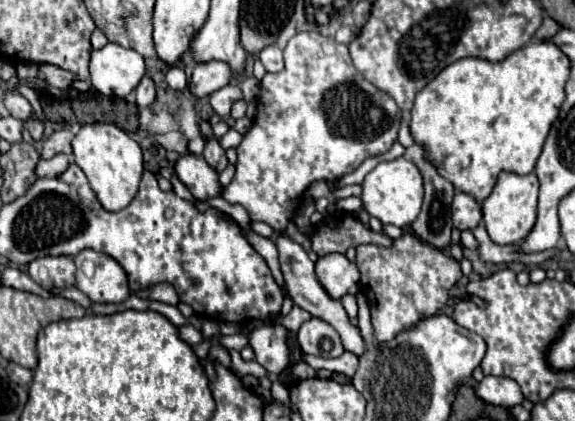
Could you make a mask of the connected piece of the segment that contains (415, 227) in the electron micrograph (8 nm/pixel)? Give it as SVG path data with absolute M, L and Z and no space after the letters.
M412 145L412 147L408 147L406 153L404 153L404 157L410 159L412 163L416 163L416 167L420 169L420 173L422 173L422 177L424 177L424 203L422 203L420 215L418 215L416 221L412 223L412 231L414 231L424 243L442 249L442 247L450 245L450 229L452 229L450 205L452 205L452 199L454 199L454 195L456 195L456 189L454 189L454 185L450 185L448 179L444 179L444 177L434 169L434 163L426 161L422 145Z

